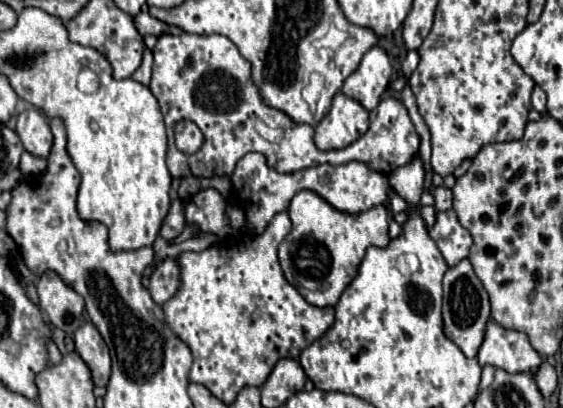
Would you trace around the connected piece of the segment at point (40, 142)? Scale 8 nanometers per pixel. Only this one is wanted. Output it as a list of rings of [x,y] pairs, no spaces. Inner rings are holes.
[[[25,109],[17,117],[17,135],[25,147],[35,157],[49,157],[49,151],[53,147],[53,133],[47,117],[39,109]]]

